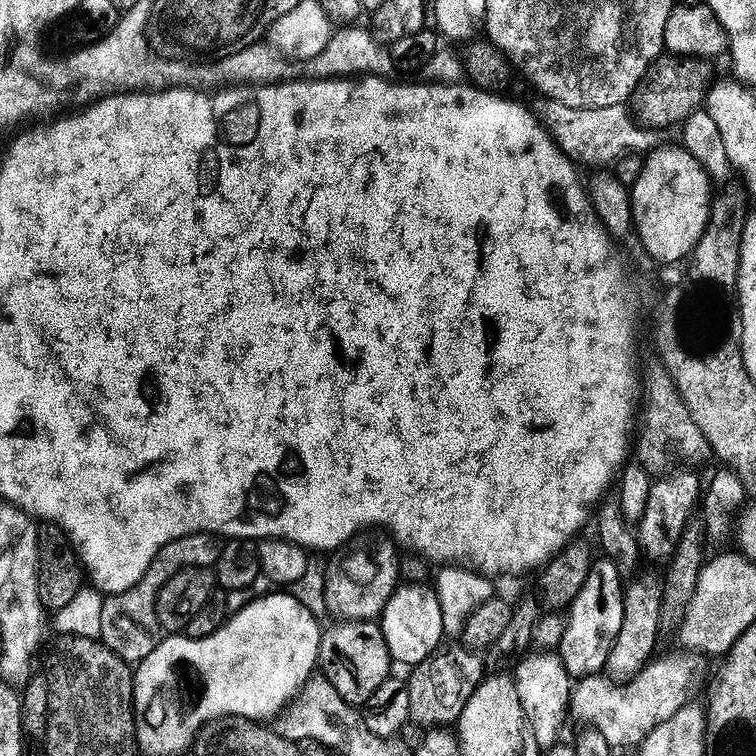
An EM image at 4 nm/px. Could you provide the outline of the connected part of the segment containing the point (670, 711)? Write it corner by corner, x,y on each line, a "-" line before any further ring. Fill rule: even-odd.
658,658
650,662
639,675
624,683
617,682
608,674
585,675
573,687
569,713
572,718
574,716
590,724
590,728
604,736
615,749
638,748
646,742
650,733
674,718
687,704
686,696
695,674
693,666
686,660

